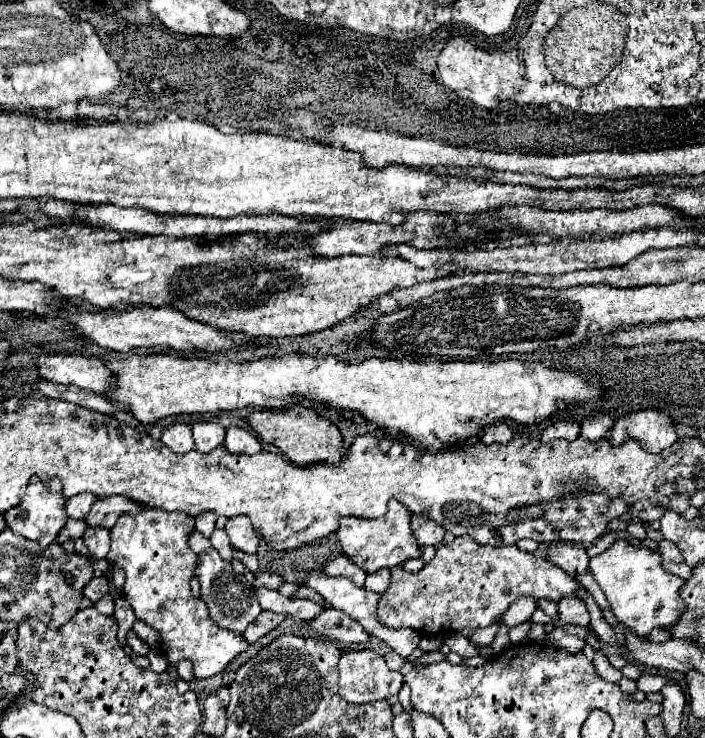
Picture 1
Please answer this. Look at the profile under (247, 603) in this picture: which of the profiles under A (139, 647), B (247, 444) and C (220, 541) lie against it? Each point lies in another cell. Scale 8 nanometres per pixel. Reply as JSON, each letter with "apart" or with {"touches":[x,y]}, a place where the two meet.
{"A":"apart","B":"apart","C":{"touches":[220,555]}}

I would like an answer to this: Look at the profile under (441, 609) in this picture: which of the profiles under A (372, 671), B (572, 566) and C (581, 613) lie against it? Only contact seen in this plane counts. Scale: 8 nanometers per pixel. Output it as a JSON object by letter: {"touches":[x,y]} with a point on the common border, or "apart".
{"A":"apart","B":{"touches":[559,567]},"C":{"touches":[567,595]}}

